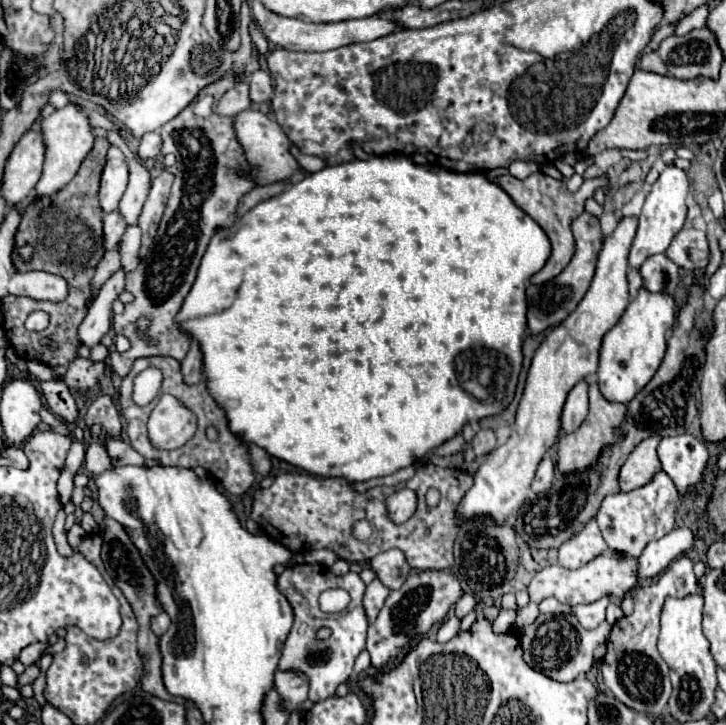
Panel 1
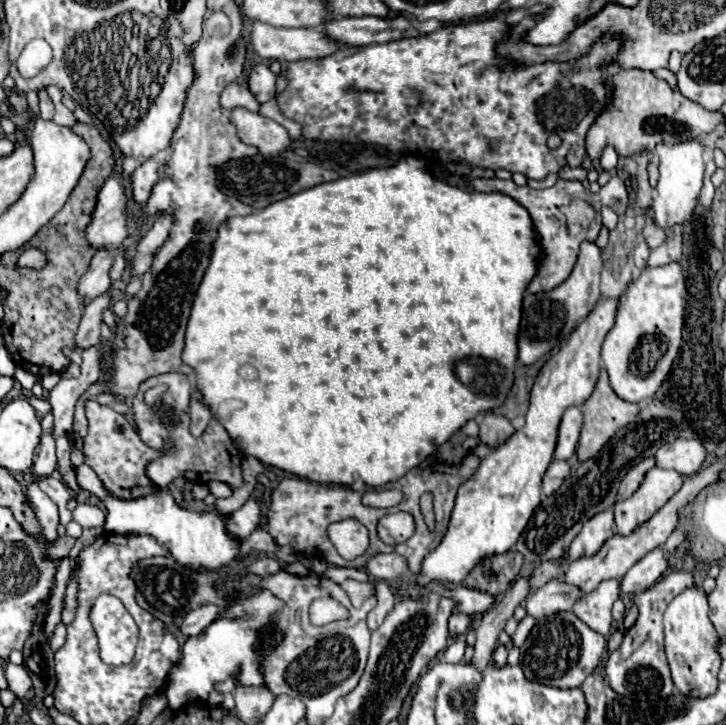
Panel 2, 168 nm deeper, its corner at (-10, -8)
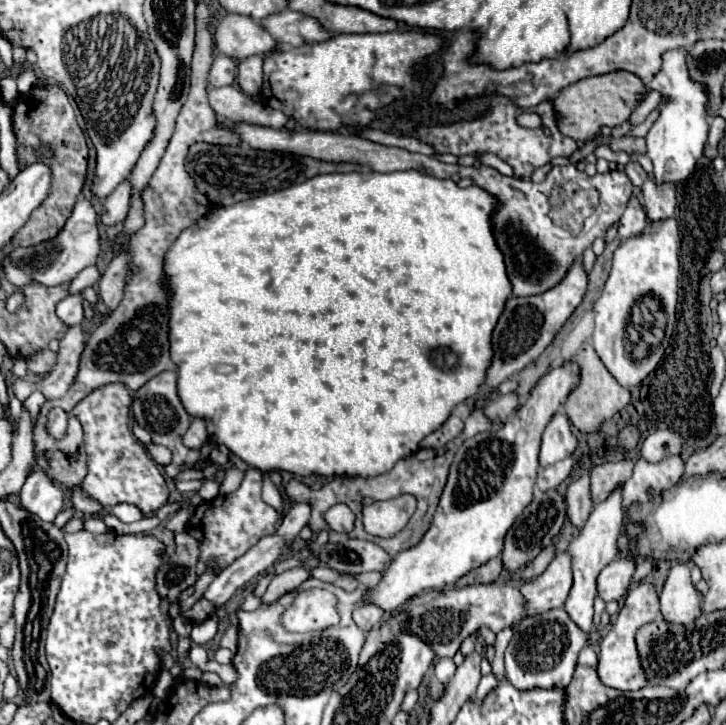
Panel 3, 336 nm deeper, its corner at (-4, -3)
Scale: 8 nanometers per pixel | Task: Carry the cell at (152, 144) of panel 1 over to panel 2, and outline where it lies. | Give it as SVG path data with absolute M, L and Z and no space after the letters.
M148 159L140 165L140 169L136 169L132 173L134 177L134 199L136 201L146 201L152 193L152 187L158 183L160 179L160 171L164 169L164 163L160 163L158 159Z

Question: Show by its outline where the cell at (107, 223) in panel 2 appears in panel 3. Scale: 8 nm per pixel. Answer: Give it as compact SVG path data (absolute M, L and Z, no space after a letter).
M82 198L76 202L70 218L66 220L64 228L58 236L44 240L36 246L28 248L14 248L8 256L2 258L2 272L6 280L16 286L18 290L28 284L42 284L42 286L60 286L72 282L86 266L96 264L100 252L100 238L98 238L98 222L92 204Z

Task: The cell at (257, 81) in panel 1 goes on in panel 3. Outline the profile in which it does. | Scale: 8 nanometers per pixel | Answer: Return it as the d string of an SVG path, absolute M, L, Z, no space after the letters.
M250 56L238 64L238 86L244 94L258 94L262 88L262 56Z

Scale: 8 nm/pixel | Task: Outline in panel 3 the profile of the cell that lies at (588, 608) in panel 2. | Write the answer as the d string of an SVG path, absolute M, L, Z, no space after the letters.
M616 486L614 492L604 502L594 506L594 510L590 512L590 516L588 516L586 524L582 526L582 530L568 544L566 552L572 558L574 584L572 584L570 594L568 594L566 602L564 602L564 610L572 618L572 622L584 632L588 632L592 628L592 614L594 614L592 604L594 604L594 598L596 598L596 576L606 564L610 564L616 558L616 554L618 554L616 540L618 540L622 524L624 524L622 486Z

